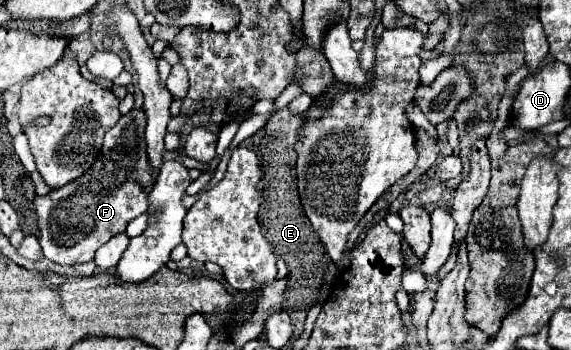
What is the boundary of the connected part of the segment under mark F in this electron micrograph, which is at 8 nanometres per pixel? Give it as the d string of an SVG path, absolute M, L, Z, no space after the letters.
M133 108L121 120L105 134L103 150L99 152L93 168L89 168L83 176L77 180L65 184L63 188L53 190L47 196L35 198L35 210L37 210L37 226L39 226L39 244L43 248L45 258L57 262L57 264L81 264L93 260L93 254L99 246L103 246L113 236L125 232L127 224L143 214L147 210L147 198L153 182L151 164L147 160L147 144L145 144L145 114L143 110Z

